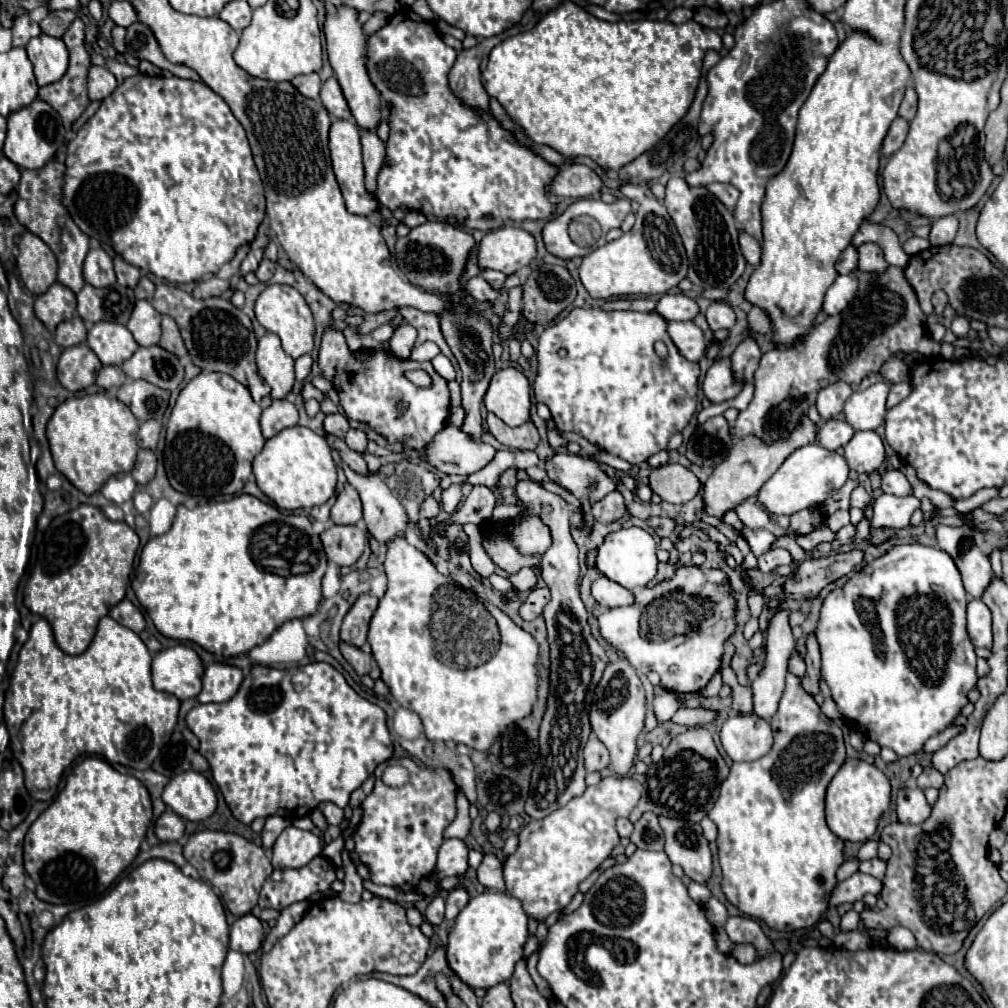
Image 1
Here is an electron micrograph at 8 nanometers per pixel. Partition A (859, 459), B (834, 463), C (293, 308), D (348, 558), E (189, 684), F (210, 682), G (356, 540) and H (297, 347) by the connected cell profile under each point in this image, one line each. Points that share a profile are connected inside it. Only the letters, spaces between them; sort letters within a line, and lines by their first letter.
A
B
C H
D G
E
F

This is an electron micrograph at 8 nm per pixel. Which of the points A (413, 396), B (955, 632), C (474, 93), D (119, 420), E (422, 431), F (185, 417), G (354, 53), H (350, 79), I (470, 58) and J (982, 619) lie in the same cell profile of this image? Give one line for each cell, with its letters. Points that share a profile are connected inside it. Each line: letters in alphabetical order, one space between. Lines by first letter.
A E
B
C I
D
F
G H
J

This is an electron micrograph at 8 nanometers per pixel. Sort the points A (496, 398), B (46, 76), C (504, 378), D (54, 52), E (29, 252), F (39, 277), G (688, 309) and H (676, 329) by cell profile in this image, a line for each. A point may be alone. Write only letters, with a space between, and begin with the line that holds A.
A C
B D
E F
G
H

